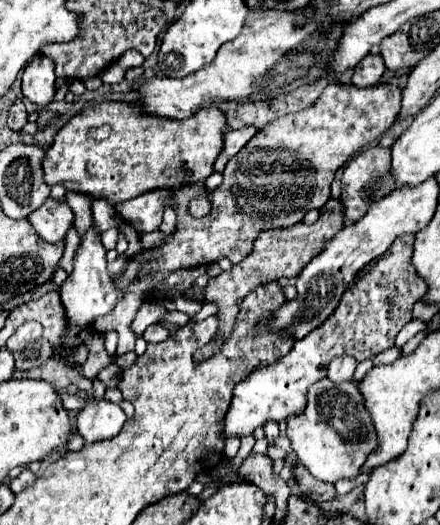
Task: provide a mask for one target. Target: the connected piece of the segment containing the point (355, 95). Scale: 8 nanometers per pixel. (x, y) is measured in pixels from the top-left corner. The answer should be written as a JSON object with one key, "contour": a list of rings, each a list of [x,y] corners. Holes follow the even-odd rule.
{"contour":[[[330,83],[312,107],[282,115],[262,127],[242,151],[228,161],[220,187],[206,189],[202,185],[186,185],[172,191],[168,205],[172,205],[176,213],[176,229],[166,235],[164,245],[138,251],[126,261],[126,267],[112,277],[114,285],[122,291],[122,299],[108,315],[94,319],[90,329],[94,333],[116,331],[120,335],[118,355],[134,351],[136,333],[132,331],[132,321],[136,311],[152,299],[156,287],[162,285],[170,273],[210,265],[222,257],[236,265],[252,251],[262,231],[292,227],[302,221],[306,211],[320,209],[330,199],[334,173],[362,149],[374,145],[374,141],[396,123],[400,109],[400,85],[380,83],[362,89],[352,83]],[[198,197],[208,199],[212,205],[210,213],[200,219],[188,211],[190,201]]]}

